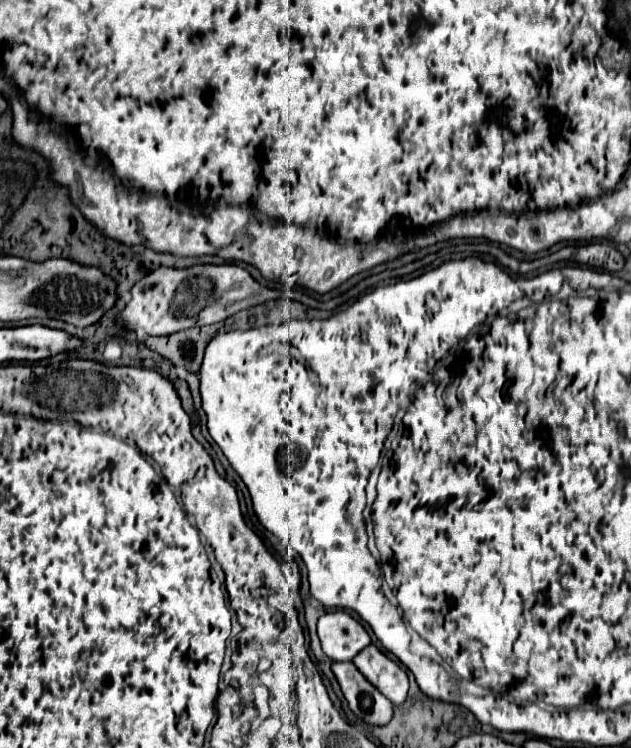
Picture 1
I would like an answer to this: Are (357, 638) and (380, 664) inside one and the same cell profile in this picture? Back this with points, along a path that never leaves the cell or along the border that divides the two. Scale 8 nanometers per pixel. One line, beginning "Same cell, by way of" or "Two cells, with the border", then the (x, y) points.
Two cells, with the border (353, 661), (354, 657), (356, 657), (356, 655), (360, 653), (362, 649), (365, 649), (369, 644), (371, 644)

